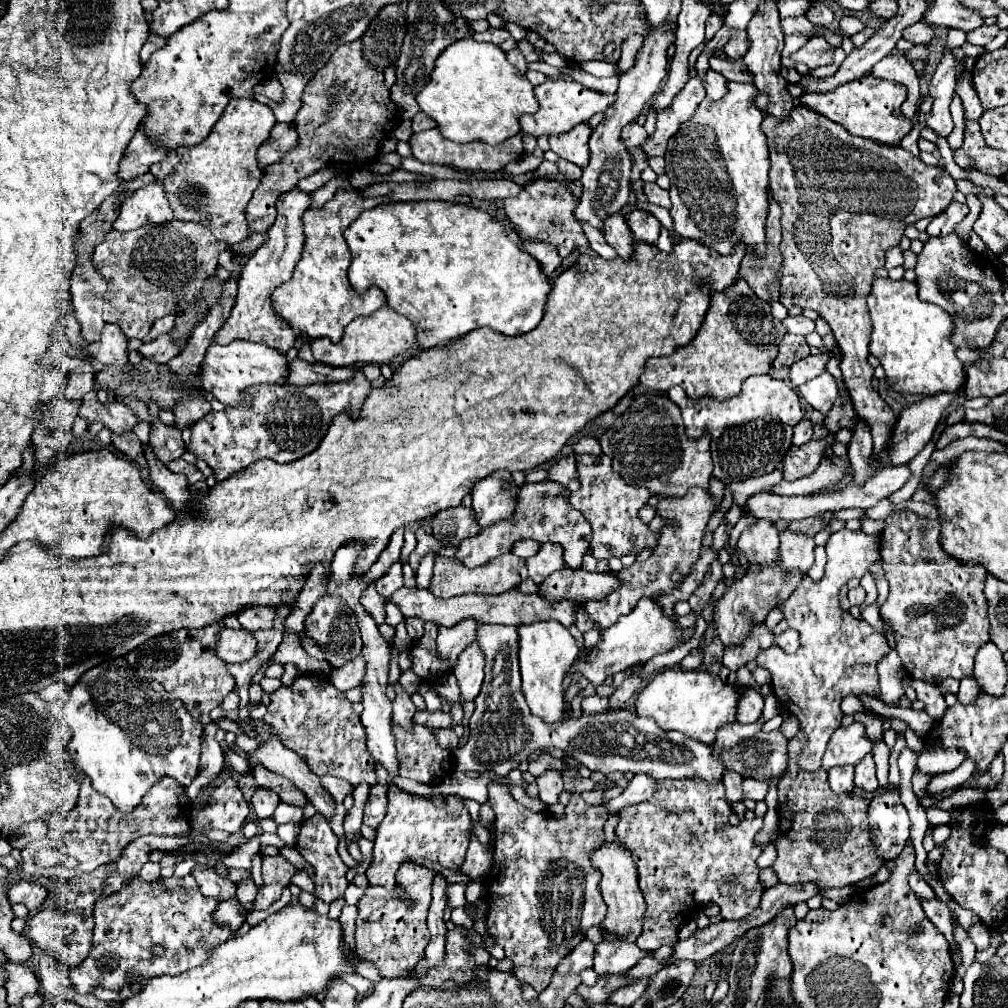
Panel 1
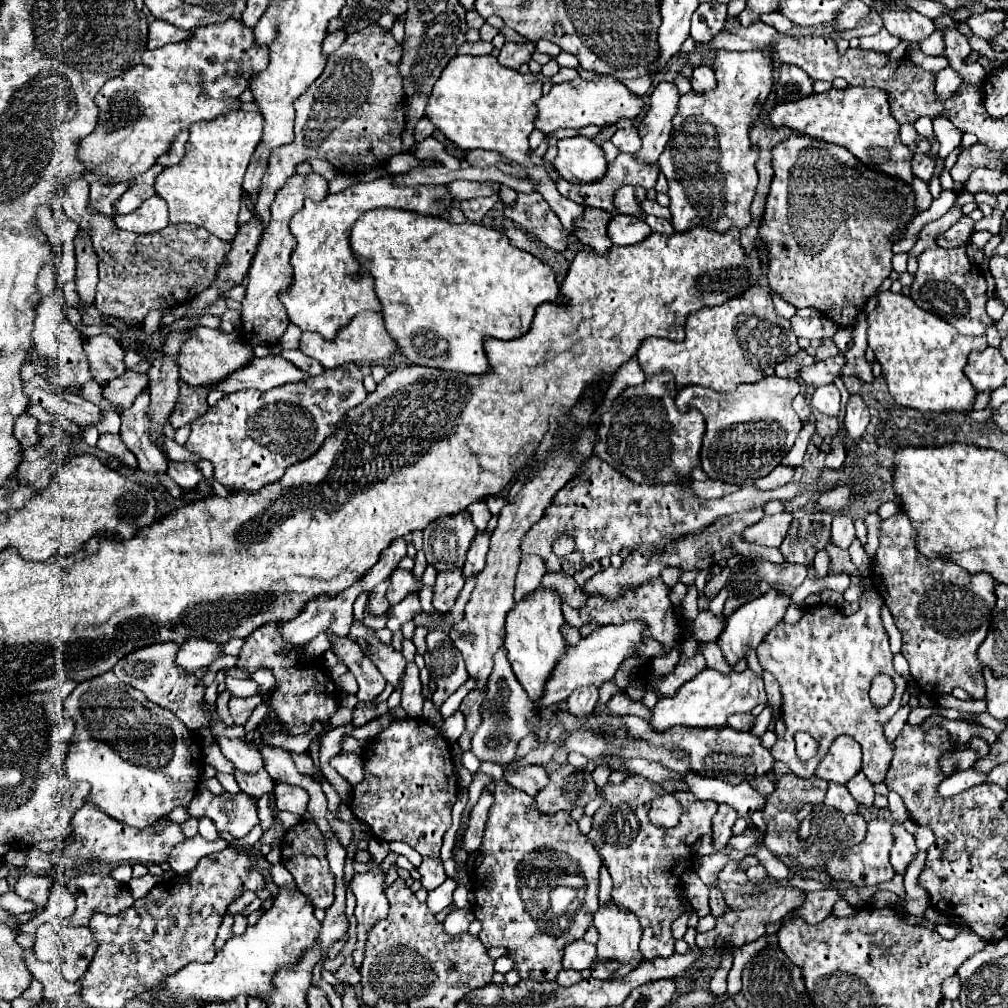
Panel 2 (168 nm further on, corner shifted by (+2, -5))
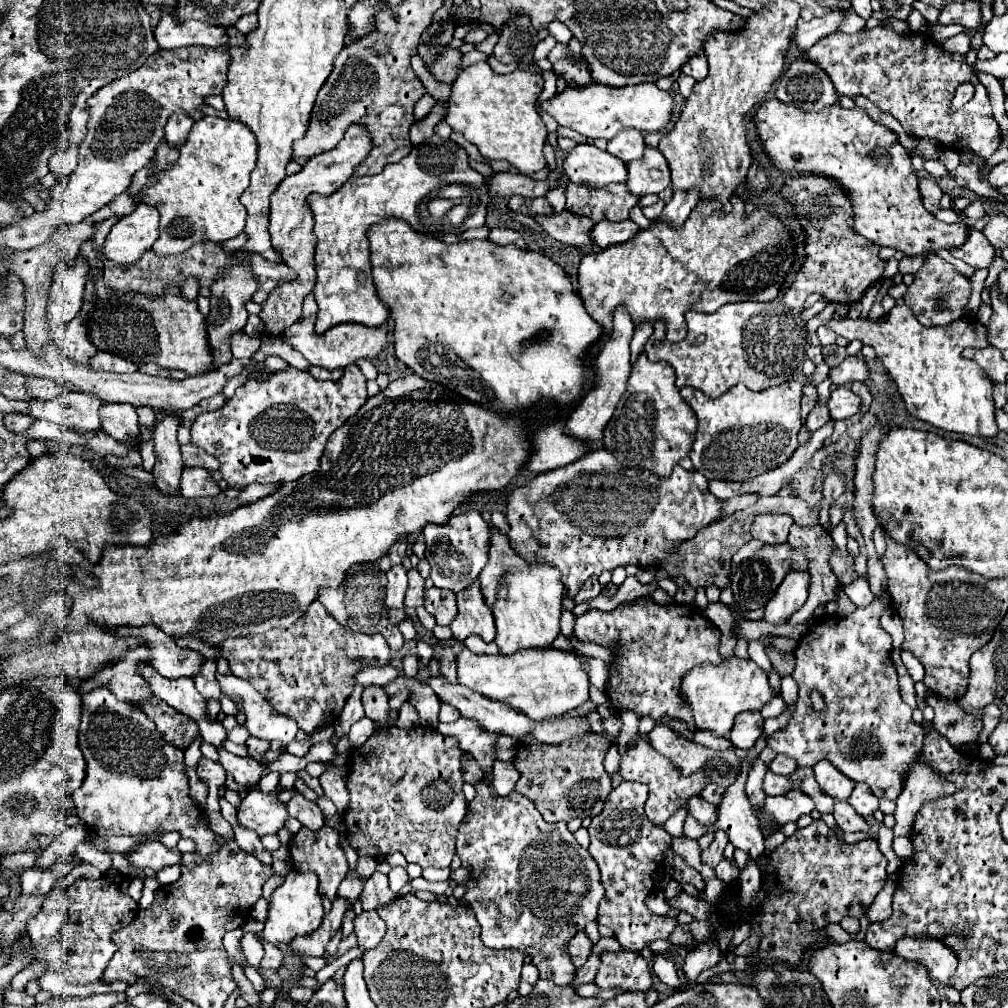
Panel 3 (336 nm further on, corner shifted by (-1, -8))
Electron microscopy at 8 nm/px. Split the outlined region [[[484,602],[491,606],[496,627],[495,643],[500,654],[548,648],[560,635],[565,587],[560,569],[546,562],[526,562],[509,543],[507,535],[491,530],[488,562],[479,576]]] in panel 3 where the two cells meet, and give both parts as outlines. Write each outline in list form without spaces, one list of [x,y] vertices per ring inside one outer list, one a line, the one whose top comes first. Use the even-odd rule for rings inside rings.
[[[491,530],[491,547],[488,552],[488,562],[479,576],[480,590],[484,602],[488,606],[494,605],[501,576],[511,568],[523,568],[526,561],[518,555],[509,543],[507,535],[498,530]]]
[[[526,562],[523,568],[511,568],[501,576],[496,601],[491,605],[496,627],[495,643],[500,654],[548,648],[560,635],[565,587],[560,569],[546,562]]]

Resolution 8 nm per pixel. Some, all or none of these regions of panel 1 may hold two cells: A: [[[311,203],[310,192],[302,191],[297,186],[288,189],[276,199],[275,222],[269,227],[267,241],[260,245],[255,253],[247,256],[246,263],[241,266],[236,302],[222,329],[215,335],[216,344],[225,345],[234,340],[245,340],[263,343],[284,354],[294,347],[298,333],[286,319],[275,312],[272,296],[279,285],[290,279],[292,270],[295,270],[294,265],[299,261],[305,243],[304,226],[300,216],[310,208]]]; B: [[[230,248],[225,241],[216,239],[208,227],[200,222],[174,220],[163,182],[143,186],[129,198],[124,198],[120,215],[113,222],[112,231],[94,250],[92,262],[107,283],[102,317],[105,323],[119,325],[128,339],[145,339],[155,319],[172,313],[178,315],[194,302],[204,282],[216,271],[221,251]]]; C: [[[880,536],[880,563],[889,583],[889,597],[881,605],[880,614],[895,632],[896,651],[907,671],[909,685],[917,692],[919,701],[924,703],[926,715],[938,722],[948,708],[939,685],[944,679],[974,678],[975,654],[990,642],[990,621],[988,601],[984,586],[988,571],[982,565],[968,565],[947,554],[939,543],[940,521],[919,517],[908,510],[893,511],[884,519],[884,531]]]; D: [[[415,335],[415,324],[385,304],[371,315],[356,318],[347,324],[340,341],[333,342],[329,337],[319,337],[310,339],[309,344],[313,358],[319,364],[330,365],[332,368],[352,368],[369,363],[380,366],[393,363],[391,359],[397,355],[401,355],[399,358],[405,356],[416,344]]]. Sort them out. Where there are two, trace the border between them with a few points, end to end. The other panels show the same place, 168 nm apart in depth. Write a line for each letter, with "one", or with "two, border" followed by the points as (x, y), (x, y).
A: one
B: two, border (173, 220), (160, 224), (147, 224), (127, 231), (112, 230)
C: two, border (909, 677), (924, 681), (938, 686)
D: one

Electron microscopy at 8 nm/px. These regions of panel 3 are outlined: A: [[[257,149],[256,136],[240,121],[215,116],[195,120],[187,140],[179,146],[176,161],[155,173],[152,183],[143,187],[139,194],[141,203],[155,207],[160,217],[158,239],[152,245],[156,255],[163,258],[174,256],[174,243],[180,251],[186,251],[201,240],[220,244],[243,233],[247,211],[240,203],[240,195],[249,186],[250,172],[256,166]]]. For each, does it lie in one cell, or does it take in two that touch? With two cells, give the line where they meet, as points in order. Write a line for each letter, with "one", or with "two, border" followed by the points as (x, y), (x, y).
A: one

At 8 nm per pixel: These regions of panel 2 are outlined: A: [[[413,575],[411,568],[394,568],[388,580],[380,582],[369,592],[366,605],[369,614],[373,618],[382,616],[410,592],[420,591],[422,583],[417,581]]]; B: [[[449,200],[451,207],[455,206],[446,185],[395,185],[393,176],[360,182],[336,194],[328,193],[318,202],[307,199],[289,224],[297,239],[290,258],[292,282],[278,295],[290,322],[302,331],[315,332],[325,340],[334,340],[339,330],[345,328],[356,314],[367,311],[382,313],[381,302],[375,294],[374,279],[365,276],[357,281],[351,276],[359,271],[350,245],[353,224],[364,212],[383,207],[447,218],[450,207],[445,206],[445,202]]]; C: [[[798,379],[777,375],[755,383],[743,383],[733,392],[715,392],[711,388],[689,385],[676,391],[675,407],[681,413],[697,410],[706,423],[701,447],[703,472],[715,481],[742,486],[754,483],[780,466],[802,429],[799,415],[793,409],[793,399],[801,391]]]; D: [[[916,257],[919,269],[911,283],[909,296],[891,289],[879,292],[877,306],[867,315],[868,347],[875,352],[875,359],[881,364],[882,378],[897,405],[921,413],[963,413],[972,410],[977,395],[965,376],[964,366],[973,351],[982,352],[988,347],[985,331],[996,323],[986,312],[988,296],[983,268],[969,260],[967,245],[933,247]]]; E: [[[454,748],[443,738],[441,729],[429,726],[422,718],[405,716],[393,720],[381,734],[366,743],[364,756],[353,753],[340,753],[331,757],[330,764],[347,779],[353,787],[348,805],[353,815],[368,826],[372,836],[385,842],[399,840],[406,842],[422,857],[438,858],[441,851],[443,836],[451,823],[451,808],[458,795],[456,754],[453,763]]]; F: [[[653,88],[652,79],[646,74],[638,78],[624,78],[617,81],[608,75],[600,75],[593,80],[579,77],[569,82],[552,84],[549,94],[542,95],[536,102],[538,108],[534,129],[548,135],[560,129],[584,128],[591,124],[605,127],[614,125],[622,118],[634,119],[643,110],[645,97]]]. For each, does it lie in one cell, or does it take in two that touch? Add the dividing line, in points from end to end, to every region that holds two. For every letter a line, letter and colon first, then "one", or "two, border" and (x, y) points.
A: two, border (388, 580), (385, 597), (391, 607)
B: one
C: one
D: two, border (910, 295), (920, 307), (945, 319), (959, 332), (974, 336), (984, 335)
E: two, border (363, 756), (363, 777), (353, 787)
F: two, border (619, 81), (630, 91), (644, 98)

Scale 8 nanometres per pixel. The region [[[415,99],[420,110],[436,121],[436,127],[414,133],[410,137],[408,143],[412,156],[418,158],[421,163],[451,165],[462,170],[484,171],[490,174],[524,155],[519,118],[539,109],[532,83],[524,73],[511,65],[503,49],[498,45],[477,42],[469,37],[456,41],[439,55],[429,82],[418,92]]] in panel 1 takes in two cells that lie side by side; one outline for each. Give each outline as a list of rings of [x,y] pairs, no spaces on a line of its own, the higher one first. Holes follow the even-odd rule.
[[[469,37],[456,41],[439,55],[429,82],[418,92],[415,99],[420,110],[436,121],[436,126],[443,137],[461,144],[478,141],[497,146],[513,136],[520,136],[522,130],[519,118],[523,114],[532,114],[539,109],[532,83],[524,73],[511,65],[503,49],[498,45],[477,42]]]
[[[431,128],[426,131],[414,133],[408,142],[412,150],[412,156],[418,158],[421,163],[434,163],[441,166],[456,166],[462,170],[484,171],[490,174],[506,167],[510,161],[514,161],[524,155],[522,136],[513,136],[508,141],[492,146],[475,141],[474,143],[456,143],[441,135],[439,128]]]

